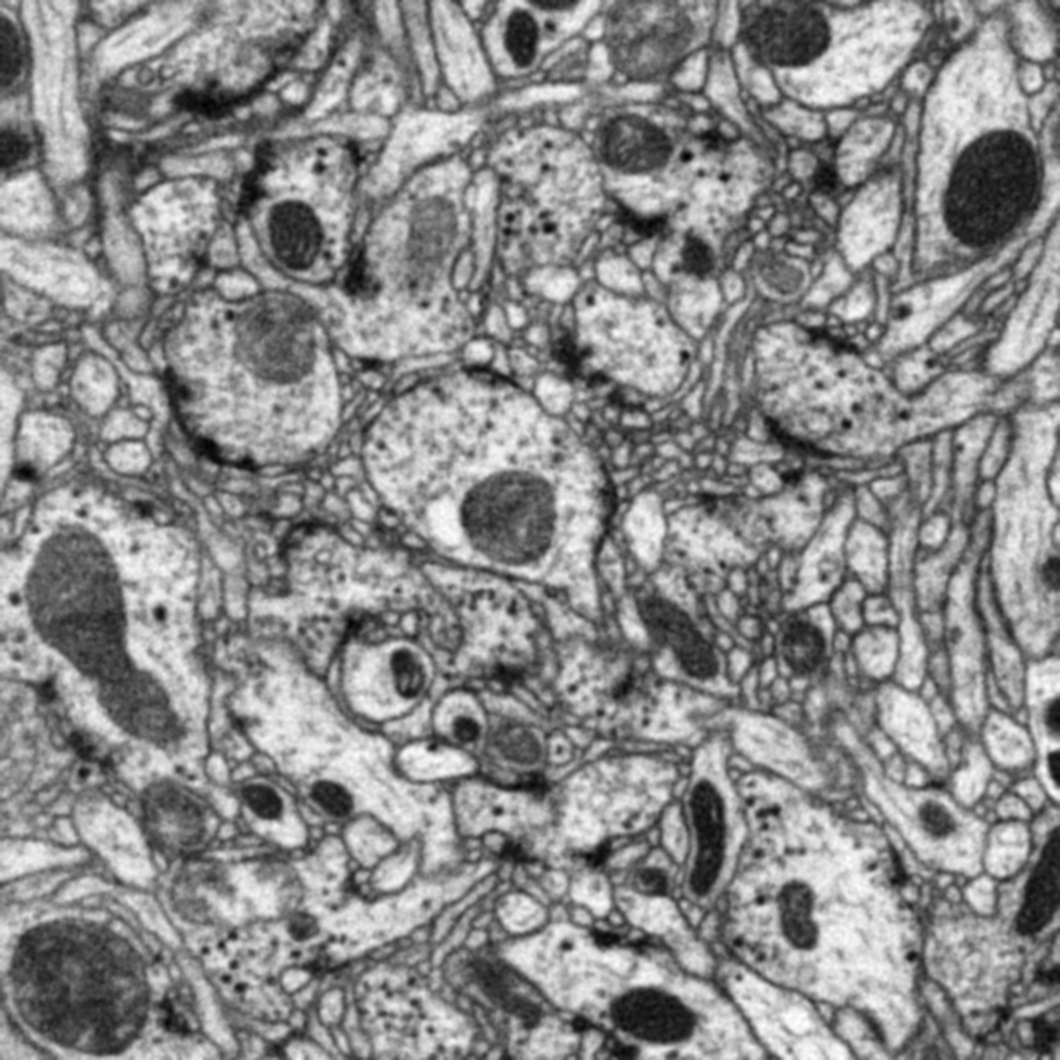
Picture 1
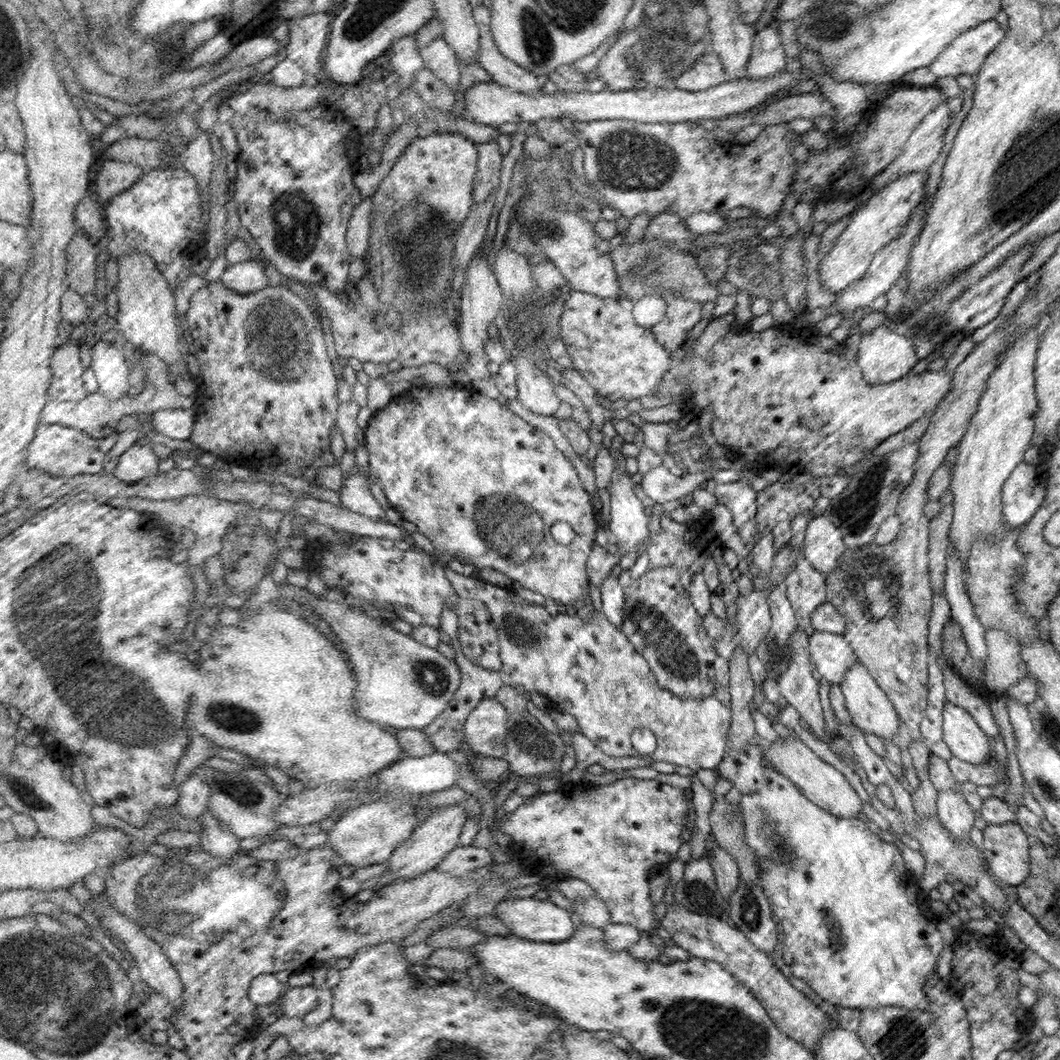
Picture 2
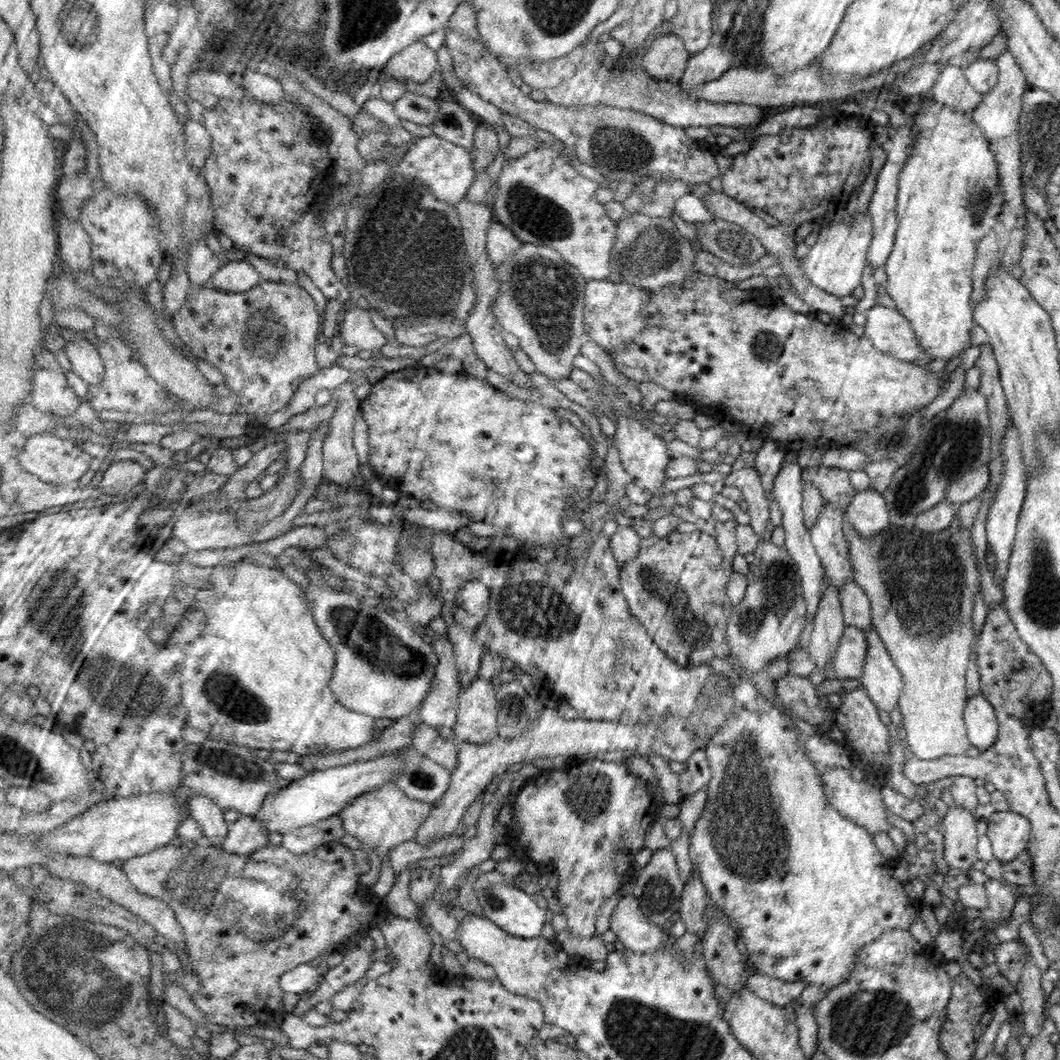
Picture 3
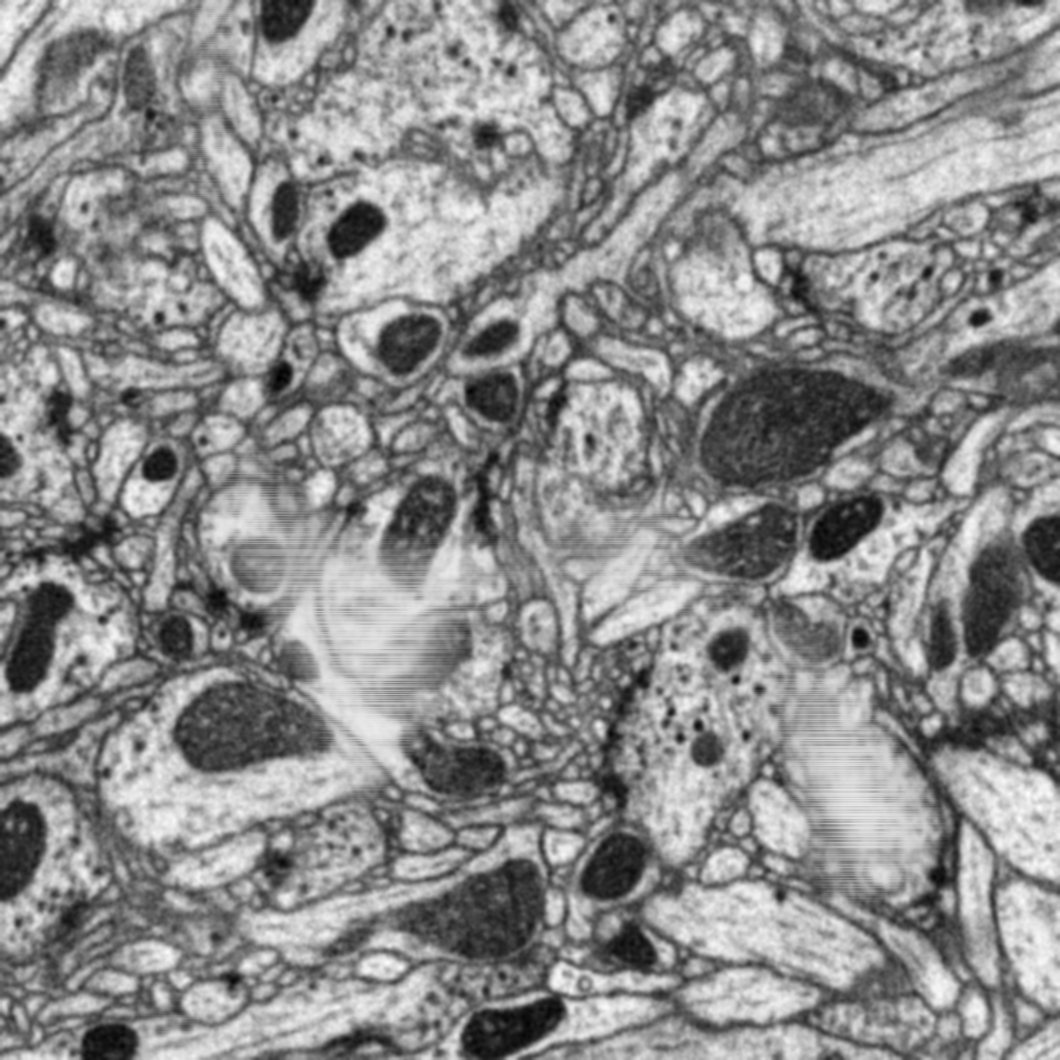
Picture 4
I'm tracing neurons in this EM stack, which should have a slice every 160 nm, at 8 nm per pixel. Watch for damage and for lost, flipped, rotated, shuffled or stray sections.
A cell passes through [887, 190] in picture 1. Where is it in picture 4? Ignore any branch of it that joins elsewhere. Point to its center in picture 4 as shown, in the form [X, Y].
[778, 822]

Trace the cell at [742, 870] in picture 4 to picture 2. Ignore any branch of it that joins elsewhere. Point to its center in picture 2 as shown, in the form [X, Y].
[885, 359]

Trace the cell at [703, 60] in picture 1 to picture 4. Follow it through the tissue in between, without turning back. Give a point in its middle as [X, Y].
[1011, 655]

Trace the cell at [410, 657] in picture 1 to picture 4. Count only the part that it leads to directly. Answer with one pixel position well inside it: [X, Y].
[396, 342]

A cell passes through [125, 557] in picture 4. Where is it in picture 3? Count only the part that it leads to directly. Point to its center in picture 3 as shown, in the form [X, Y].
[590, 824]

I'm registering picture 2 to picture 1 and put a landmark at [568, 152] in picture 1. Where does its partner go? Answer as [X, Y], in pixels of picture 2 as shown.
[569, 161]

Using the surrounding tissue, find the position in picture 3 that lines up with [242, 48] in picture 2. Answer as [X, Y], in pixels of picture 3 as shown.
[216, 53]

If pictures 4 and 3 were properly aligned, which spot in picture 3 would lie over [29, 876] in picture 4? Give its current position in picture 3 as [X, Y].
[892, 996]

